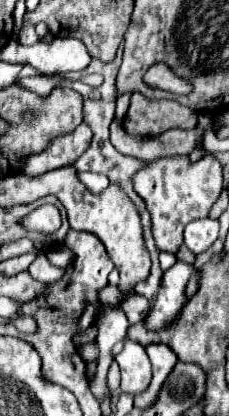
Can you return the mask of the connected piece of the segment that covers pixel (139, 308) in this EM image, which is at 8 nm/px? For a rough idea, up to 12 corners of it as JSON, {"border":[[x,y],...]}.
{"border":[[129,295],[121,309],[129,323],[143,321],[149,313],[149,299]]}

